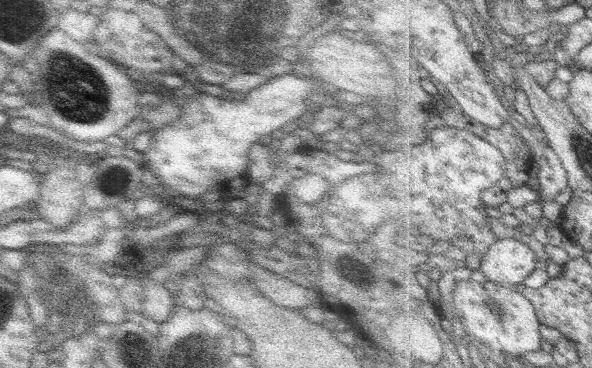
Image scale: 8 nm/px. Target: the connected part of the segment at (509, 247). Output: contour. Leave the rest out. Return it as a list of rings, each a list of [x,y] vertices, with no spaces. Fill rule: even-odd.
[[[518,236],[498,240],[482,259],[480,270],[497,284],[524,284],[538,269],[538,253]]]

